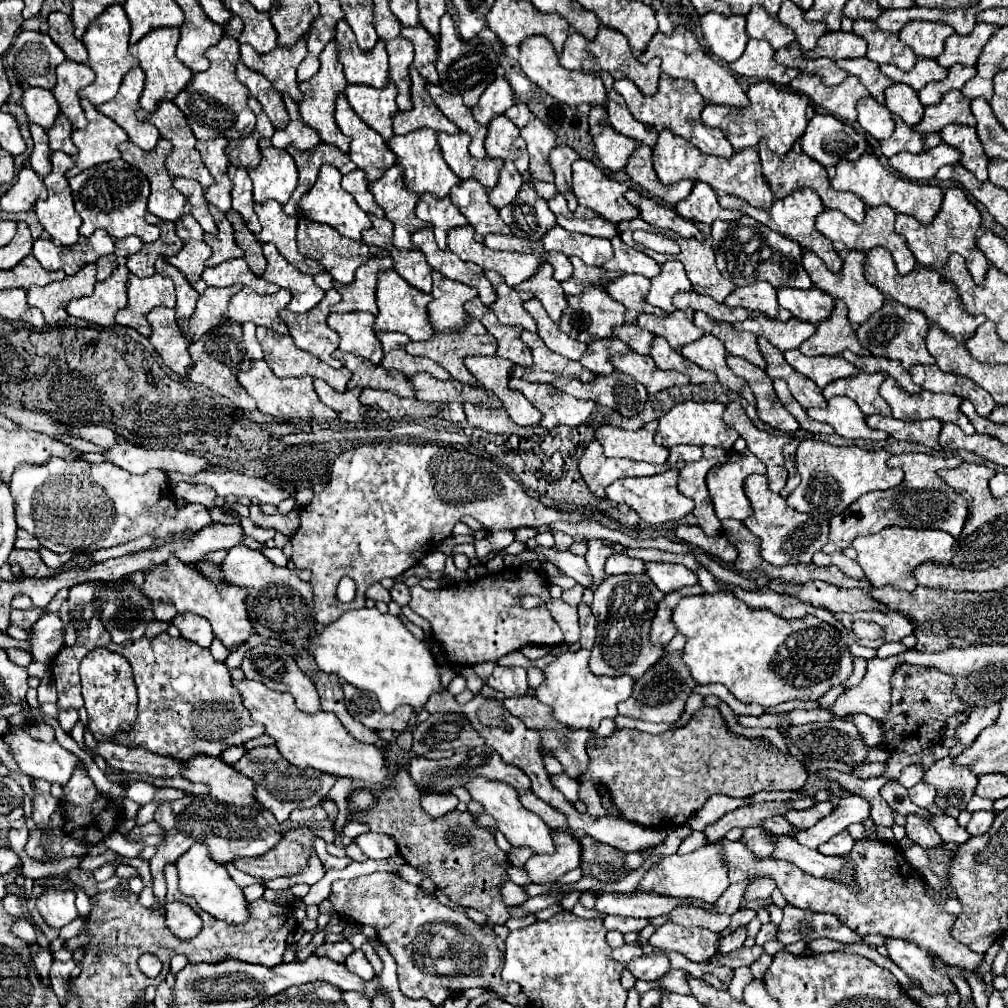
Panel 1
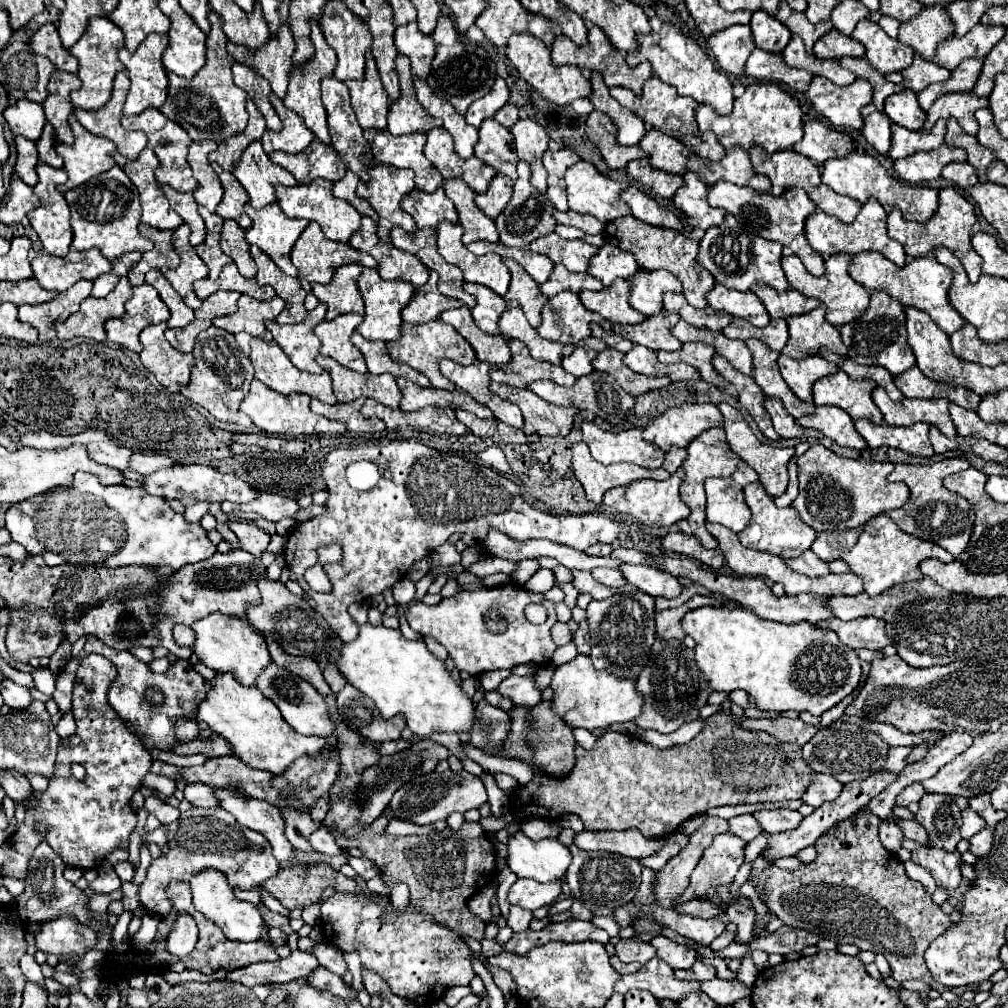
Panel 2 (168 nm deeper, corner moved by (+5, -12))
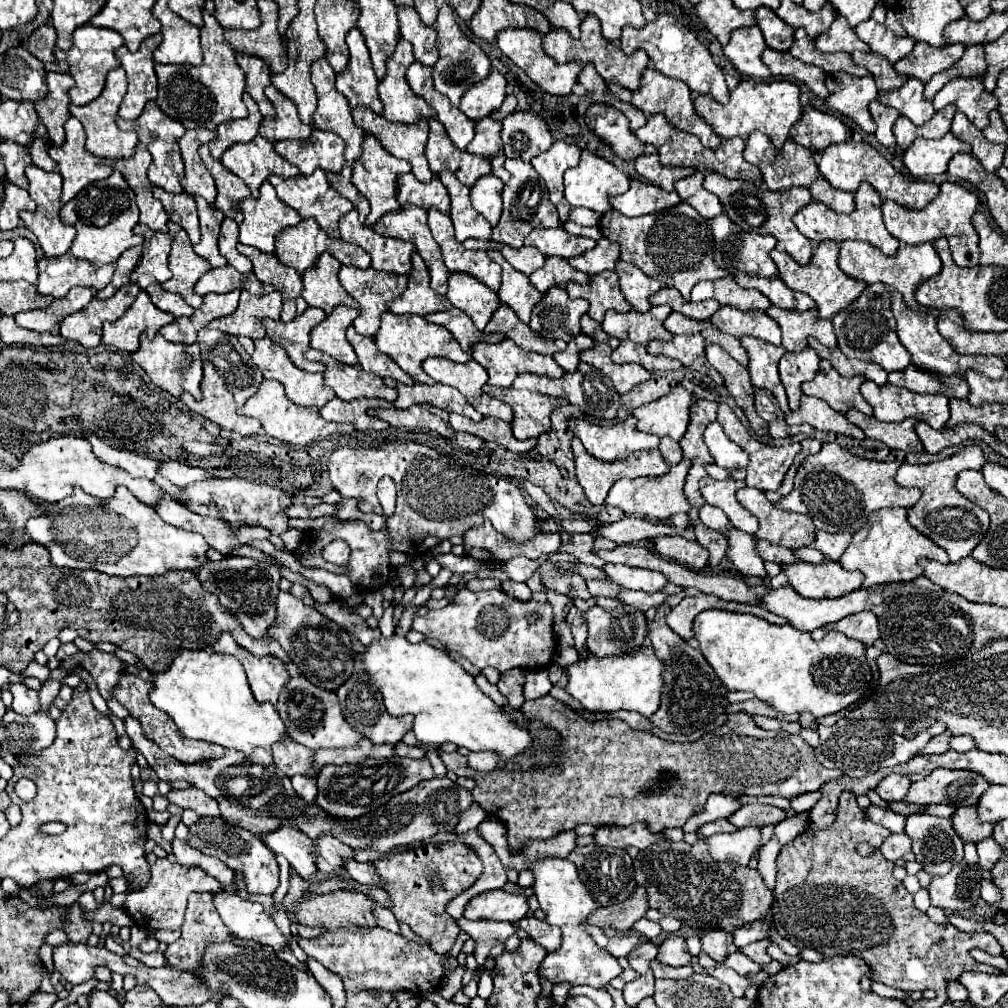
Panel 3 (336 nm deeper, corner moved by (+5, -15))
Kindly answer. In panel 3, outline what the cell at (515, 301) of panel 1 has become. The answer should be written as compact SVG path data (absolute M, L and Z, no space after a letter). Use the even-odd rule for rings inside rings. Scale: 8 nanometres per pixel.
M450 273L446 299L454 307L462 309L480 331L484 331L490 315L500 305L498 295L468 273Z

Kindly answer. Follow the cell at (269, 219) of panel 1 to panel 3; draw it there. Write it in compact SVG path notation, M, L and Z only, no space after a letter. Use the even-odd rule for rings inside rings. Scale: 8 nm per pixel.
M266 181L260 187L260 197L246 197L240 201L244 221L240 223L240 241L264 253L274 251L274 239L282 227L302 221L302 217L276 197L274 187Z

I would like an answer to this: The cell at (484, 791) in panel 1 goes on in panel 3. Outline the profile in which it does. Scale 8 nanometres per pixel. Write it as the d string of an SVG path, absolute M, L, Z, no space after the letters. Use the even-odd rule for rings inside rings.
M550 857L534 863L530 871L534 873L534 895L538 897L540 909L544 911L547 923L559 927L564 937L562 947L546 955L544 961L540 963L538 971L540 977L550 979L552 983L570 981L572 985L592 985L592 987L604 987L610 979L618 977L622 973L620 963L608 951L600 949L582 925L584 919L596 909L600 909L600 905L586 889L586 885L580 881L574 863L570 863L568 859Z

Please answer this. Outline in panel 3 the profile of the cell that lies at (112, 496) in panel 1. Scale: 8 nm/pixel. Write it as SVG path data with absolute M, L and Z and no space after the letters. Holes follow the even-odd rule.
M118 487L112 499L94 499L74 491L70 499L56 503L56 511L28 519L26 533L50 549L56 567L98 569L106 575L164 575L172 569L198 571L208 559L208 543L202 535L168 525L152 507L144 507L126 487Z

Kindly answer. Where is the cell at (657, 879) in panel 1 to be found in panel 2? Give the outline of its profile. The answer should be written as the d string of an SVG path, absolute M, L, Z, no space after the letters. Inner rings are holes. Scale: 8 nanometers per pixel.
M730 832L716 836L712 846L706 848L704 856L694 868L690 886L678 898L674 898L674 906L686 904L690 900L706 900L710 890L730 884L744 862L744 844L744 840L738 840Z

